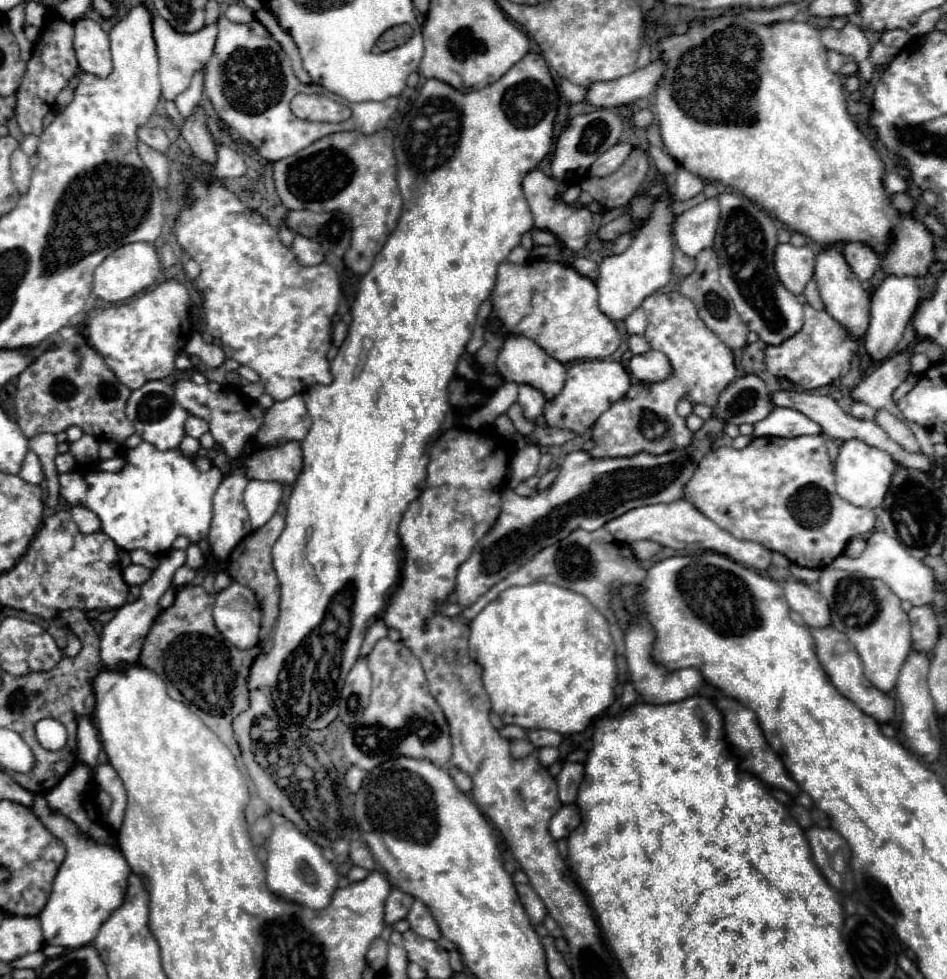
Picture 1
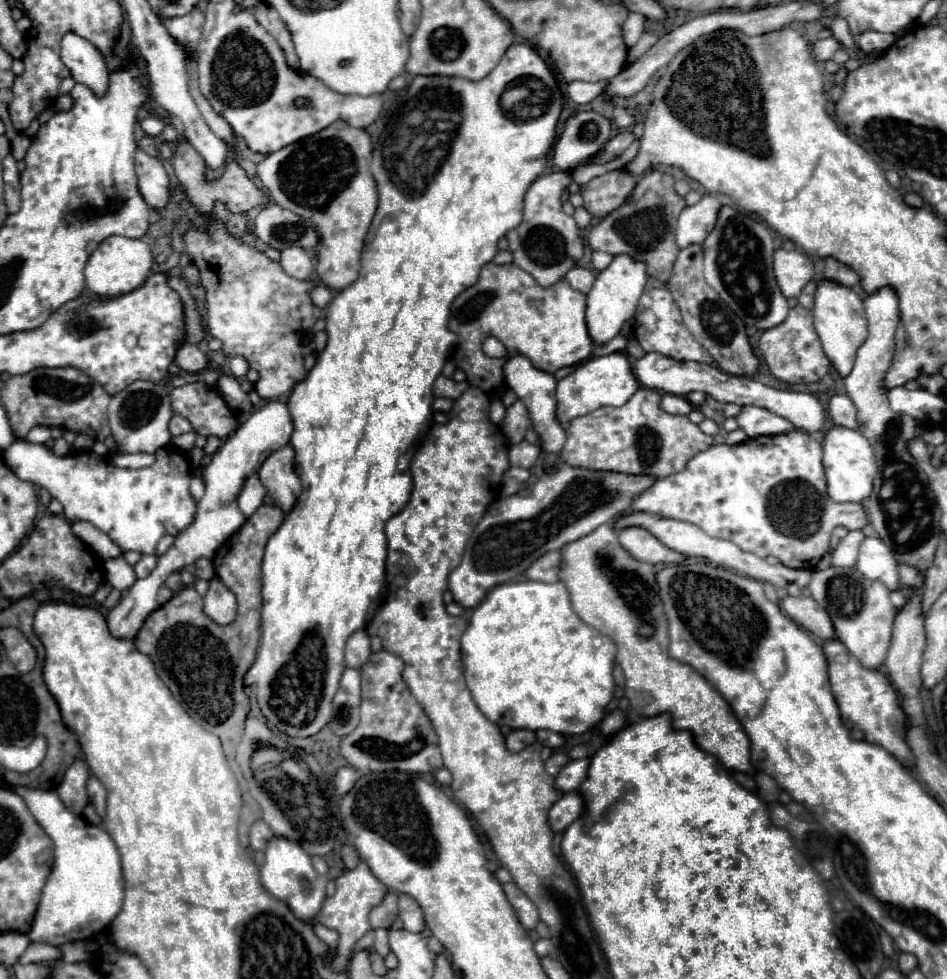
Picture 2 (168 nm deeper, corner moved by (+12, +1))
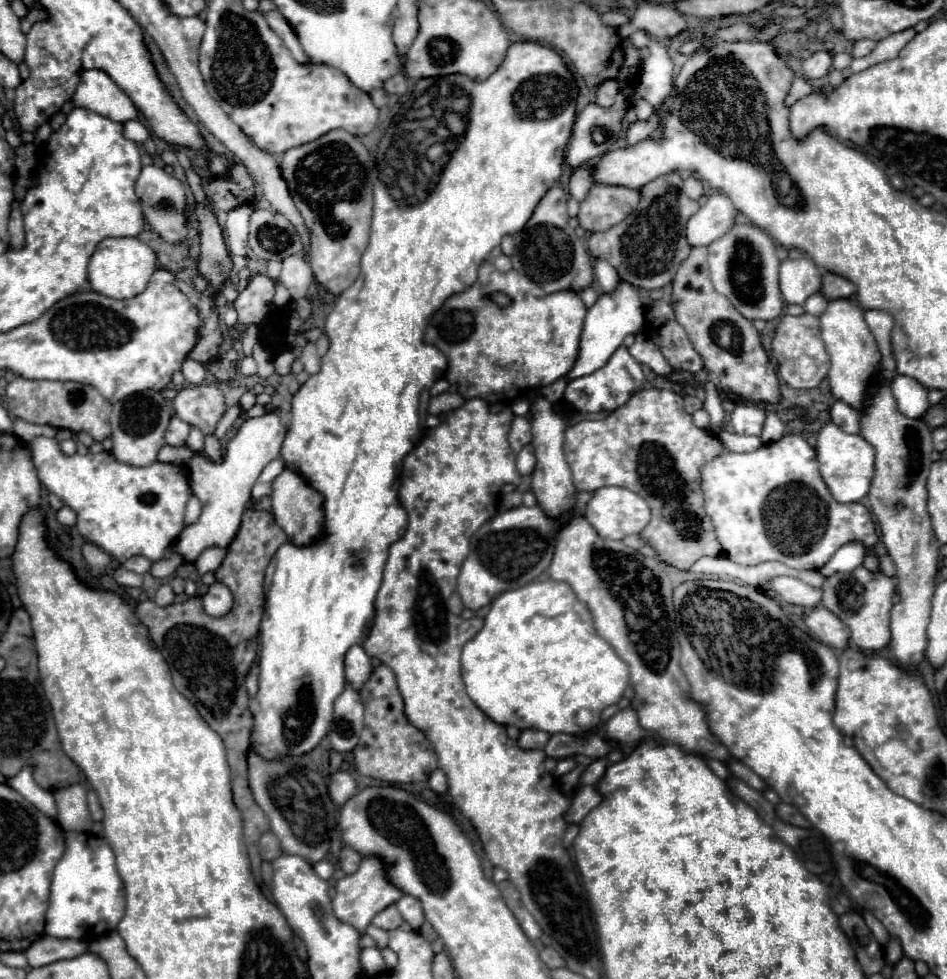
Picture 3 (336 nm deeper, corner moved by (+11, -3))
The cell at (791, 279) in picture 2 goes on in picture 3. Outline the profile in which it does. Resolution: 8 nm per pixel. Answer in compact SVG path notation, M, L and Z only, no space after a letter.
M810 258L780 262L780 292L788 304L804 304L808 296L820 290L822 278Z

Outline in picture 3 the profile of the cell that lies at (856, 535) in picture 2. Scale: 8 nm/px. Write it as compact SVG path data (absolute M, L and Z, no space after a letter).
M848 542L846 546L840 546L836 554L820 568L824 576L836 574L836 572L850 572L862 564L862 558L866 554L866 548L862 542Z

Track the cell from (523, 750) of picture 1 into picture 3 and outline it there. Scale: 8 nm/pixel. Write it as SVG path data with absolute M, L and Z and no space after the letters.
M522 730L518 738L518 746L524 750L534 750L534 748L544 748L548 742L550 734L540 732L540 730Z

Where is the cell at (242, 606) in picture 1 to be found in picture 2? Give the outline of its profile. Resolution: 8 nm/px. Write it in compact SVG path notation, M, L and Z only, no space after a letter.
M219 578L209 582L209 592L205 594L205 614L223 626L231 624L237 616L237 600Z

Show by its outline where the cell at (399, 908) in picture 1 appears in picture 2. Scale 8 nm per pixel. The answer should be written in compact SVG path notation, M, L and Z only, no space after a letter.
M389 892L381 902L381 906L371 910L369 922L371 922L371 928L391 928L395 918L397 918L397 894Z

